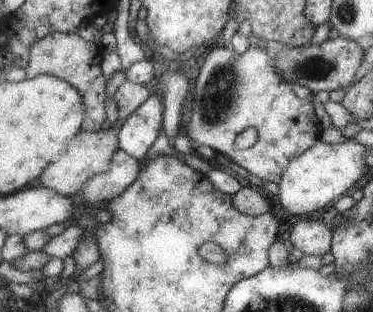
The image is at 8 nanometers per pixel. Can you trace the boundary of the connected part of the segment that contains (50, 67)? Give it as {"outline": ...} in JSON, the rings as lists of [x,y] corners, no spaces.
{"outline":[[[53,33],[31,47],[31,63],[27,69],[27,79],[35,79],[39,75],[55,75],[71,83],[75,89],[79,89],[87,99],[87,121],[83,123],[83,131],[95,133],[101,131],[103,123],[107,121],[105,105],[107,105],[109,81],[105,79],[103,73],[103,61],[105,61],[105,51],[99,43],[85,41],[79,33]]]}

